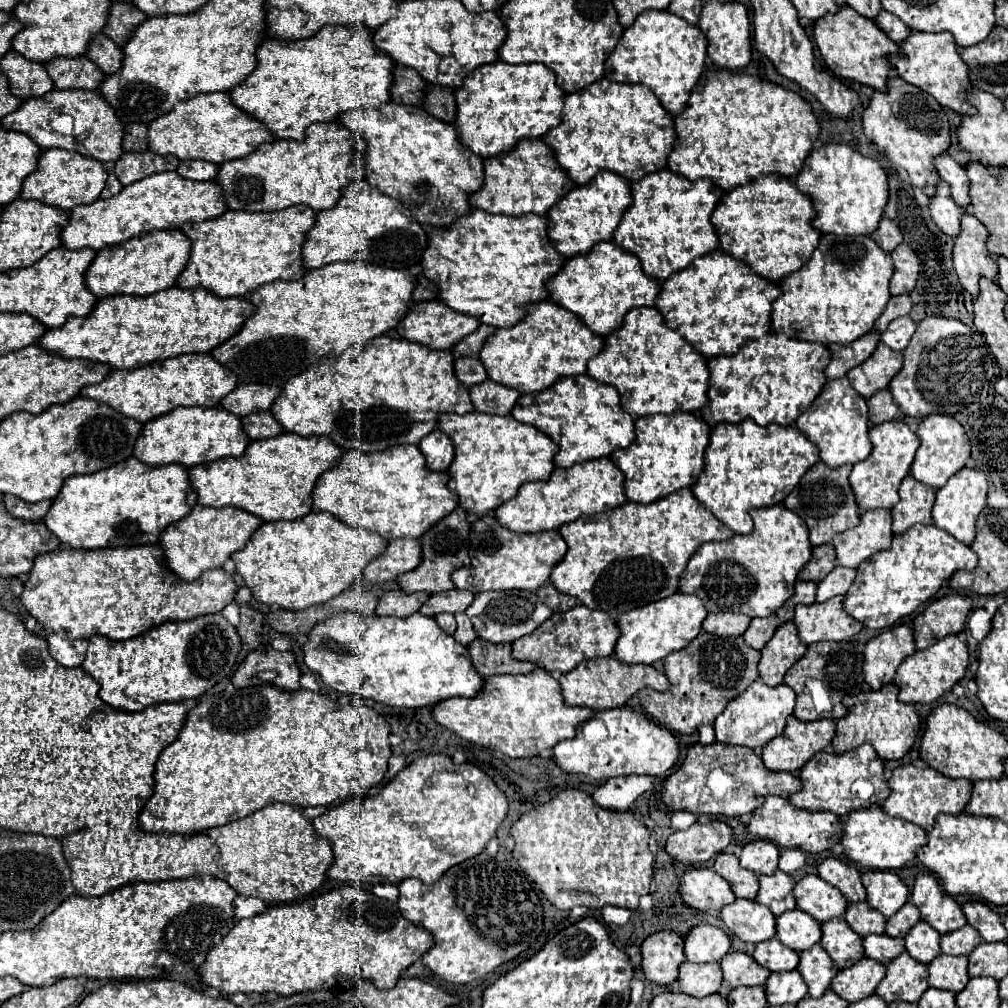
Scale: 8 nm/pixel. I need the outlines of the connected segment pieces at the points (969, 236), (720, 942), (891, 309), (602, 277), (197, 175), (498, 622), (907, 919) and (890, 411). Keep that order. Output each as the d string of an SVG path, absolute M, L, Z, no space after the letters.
M965 211L961 217L961 233L953 239L953 269L971 295L977 295L981 275L987 279L995 279L997 275L995 257L985 249L985 237L983 223Z
M697 925L685 935L685 959L691 963L721 961L729 949L731 941L727 933L713 925Z
M905 293L905 295L891 297L889 303L887 303L887 307L885 307L885 311L883 311L881 317L875 321L875 331L877 331L877 333L883 333L893 319L897 319L897 317L901 317L901 315L907 315L907 313L911 311L911 305L913 305L913 303L911 303L911 297L909 297L907 293Z
M603 241L589 253L569 257L557 275L545 283L545 289L553 303L575 313L593 333L605 337L619 327L631 307L655 305L661 285L641 271L641 263L633 253L623 251L613 241Z
M181 161L177 173L193 181L209 181L217 173L217 165L209 161Z
M489 591L475 595L465 613L481 639L489 643L513 643L515 639L535 631L543 621L551 617L553 611L539 603L533 591Z
M905 903L893 917L885 923L885 935L889 937L905 937L907 931L919 921L919 909L913 903Z
M881 389L875 395L871 395L867 399L867 407L869 407L869 423L871 425L891 421L891 419L895 419L895 415L899 411L899 407L893 403L891 393L887 389Z

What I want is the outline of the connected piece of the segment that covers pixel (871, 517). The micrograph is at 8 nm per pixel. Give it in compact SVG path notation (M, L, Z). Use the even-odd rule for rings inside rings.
M889 509L863 511L859 525L843 533L835 533L833 547L837 553L837 565L857 567L873 553L891 547L891 513Z

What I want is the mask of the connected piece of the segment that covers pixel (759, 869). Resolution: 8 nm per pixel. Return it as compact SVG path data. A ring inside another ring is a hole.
M757 839L743 847L743 853L739 859L741 859L741 867L745 867L757 875L771 875L777 871L779 849L771 841Z

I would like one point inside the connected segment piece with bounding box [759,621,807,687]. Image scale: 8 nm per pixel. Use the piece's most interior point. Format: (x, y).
(783, 649)

